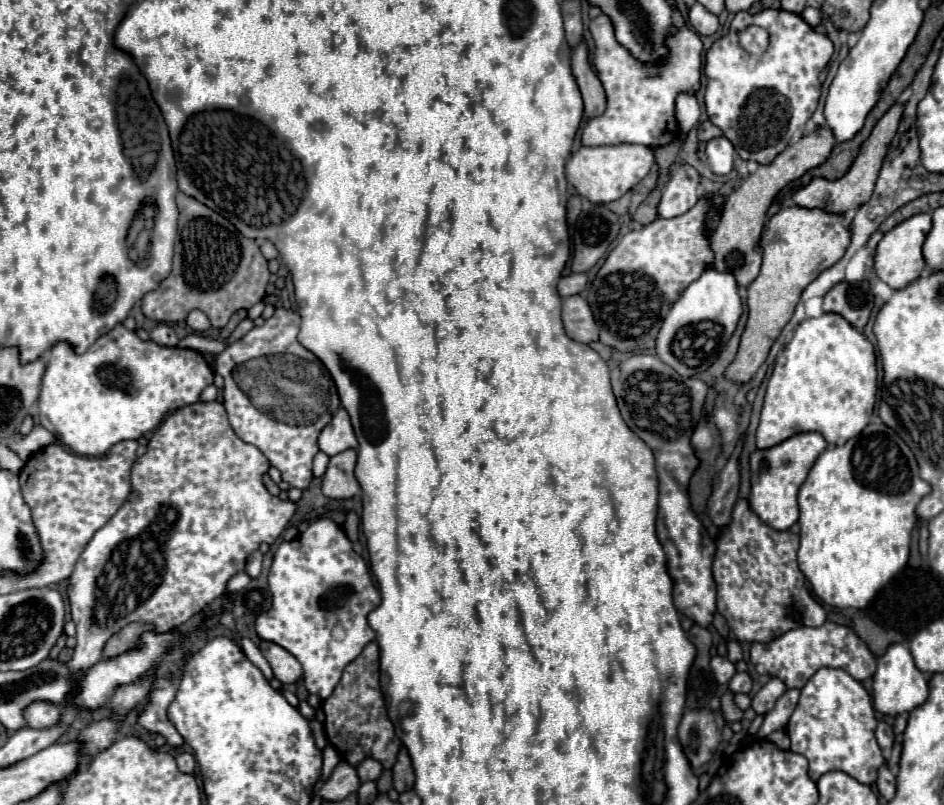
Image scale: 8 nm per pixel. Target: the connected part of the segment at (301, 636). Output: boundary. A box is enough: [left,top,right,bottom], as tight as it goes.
[256,519,380,699]

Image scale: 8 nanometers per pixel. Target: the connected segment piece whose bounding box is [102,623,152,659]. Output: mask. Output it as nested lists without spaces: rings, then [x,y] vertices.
[[[142,623],[126,625],[124,629],[114,633],[106,641],[106,647],[102,651],[102,659],[112,659],[112,657],[118,657],[118,655],[122,655],[126,651],[132,651],[134,647],[140,645],[140,635],[144,631],[148,631],[148,629],[152,629],[152,625],[142,625]]]

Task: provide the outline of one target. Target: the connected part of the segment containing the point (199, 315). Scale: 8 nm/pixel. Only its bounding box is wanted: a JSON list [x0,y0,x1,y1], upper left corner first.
[186,311,210,333]

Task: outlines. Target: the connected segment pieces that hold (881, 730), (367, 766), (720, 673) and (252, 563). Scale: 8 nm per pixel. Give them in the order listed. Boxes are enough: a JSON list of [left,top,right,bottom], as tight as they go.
[[876,721,894,749],[356,757,382,781],[710,657,736,685],[246,551,262,579]]

